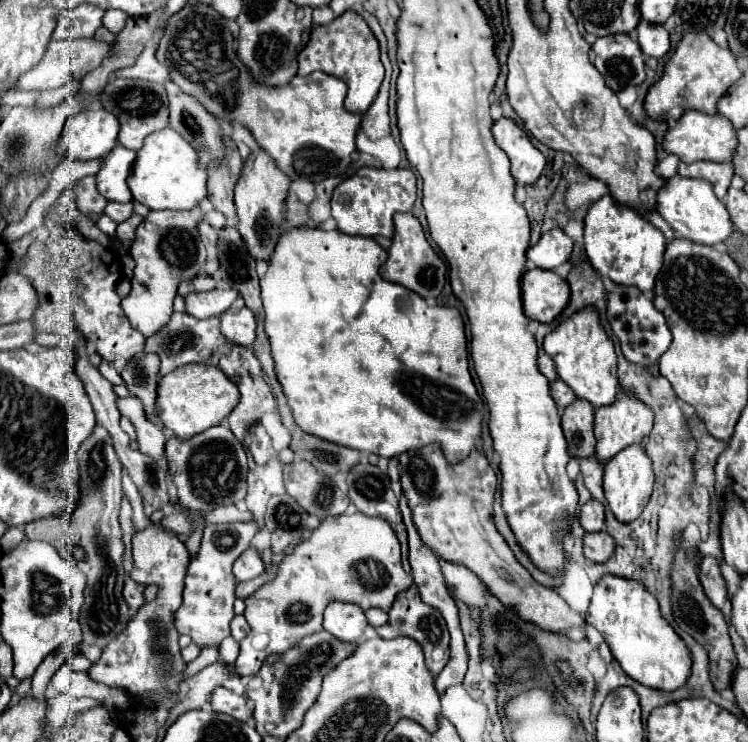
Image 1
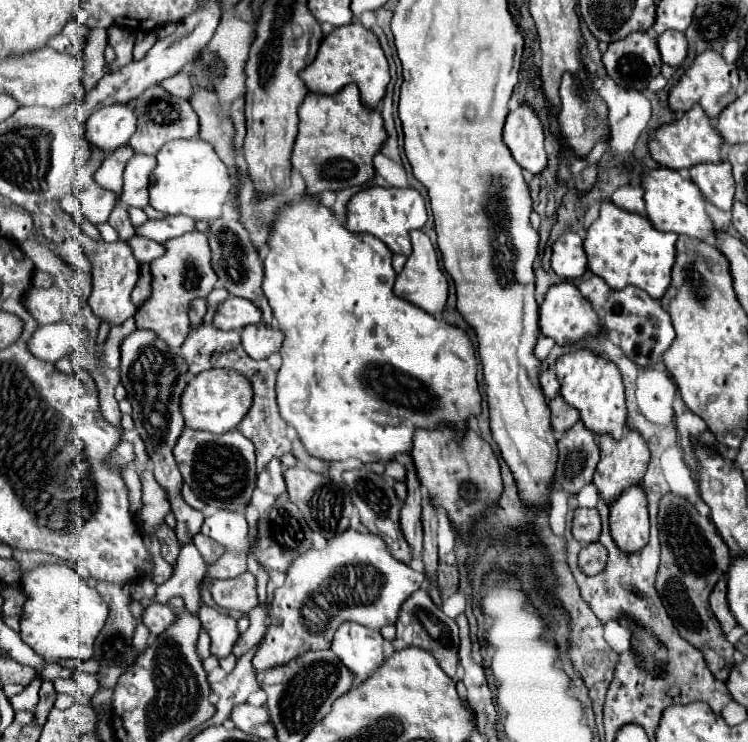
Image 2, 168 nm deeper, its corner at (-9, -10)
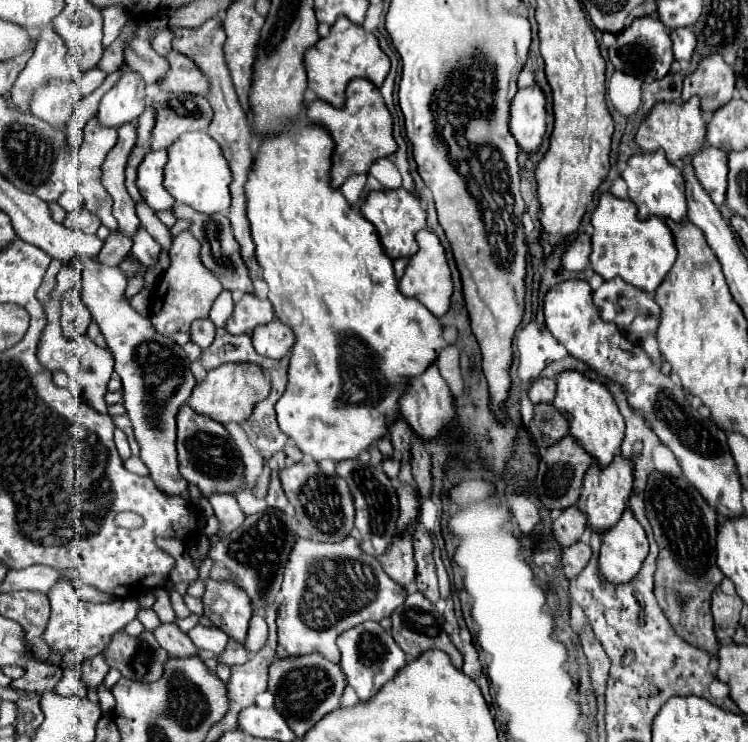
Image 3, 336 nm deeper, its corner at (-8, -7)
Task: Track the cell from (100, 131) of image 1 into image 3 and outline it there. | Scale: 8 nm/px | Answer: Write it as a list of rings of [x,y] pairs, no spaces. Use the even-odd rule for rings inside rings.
[[[128,70],[120,82],[110,88],[98,110],[98,120],[104,126],[120,128],[122,124],[134,122],[146,110],[146,84],[142,78]]]

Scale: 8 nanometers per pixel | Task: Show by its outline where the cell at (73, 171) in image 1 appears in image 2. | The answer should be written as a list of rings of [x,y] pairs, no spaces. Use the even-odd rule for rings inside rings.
[[[123,145],[117,151],[113,151],[113,155],[107,157],[95,173],[95,181],[101,187],[113,191],[117,195],[117,201],[123,191],[123,169],[131,157],[133,157],[133,149],[129,145]]]

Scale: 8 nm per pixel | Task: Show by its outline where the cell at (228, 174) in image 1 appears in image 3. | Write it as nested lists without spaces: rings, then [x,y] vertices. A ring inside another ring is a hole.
[[[172,50],[166,60],[170,62],[170,72],[160,82],[160,88],[164,92],[186,92],[186,94],[208,94],[208,78],[196,68],[192,60],[188,60],[184,54]]]

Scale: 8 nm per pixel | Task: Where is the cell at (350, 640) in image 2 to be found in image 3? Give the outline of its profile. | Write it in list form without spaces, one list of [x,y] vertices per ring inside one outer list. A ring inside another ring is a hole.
[[[378,622],[358,624],[348,632],[342,632],[336,642],[342,652],[340,666],[346,674],[348,684],[356,690],[360,700],[368,700],[370,696],[374,696],[406,664],[404,652],[398,648],[394,638]]]

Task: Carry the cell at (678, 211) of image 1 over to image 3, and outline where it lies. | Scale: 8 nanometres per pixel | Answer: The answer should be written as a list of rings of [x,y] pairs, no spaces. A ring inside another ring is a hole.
[[[642,152],[628,160],[622,178],[628,184],[630,200],[638,206],[638,218],[648,220],[652,216],[658,218],[672,218],[678,224],[688,224],[688,204],[686,204],[686,184],[682,170],[672,166],[664,152]]]

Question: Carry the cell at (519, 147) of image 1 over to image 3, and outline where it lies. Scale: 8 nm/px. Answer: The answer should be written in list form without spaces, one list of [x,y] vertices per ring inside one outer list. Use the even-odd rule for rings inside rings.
[[[540,86],[518,90],[510,106],[510,132],[524,154],[538,152],[546,132],[546,98]]]

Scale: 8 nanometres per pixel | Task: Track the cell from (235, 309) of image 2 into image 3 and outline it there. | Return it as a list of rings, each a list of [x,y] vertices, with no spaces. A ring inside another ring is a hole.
[[[244,294],[236,306],[232,316],[226,320],[226,330],[230,334],[248,334],[260,324],[268,324],[274,320],[274,310],[268,300],[260,300],[254,294]]]

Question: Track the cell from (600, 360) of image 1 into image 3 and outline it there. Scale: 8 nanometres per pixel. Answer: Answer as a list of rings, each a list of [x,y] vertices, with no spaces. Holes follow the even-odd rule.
[[[576,370],[560,372],[556,382],[558,382],[558,390],[556,390],[554,406],[568,416],[570,434],[580,442],[584,450],[588,450],[592,458],[596,458],[602,466],[606,466],[618,454],[624,438],[624,418],[616,408],[616,400],[612,400],[612,394],[602,382],[590,380],[588,376]]]

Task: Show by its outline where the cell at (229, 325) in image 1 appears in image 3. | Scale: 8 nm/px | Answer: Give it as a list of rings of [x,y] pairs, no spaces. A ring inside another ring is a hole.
[[[272,320],[260,328],[254,328],[252,344],[258,354],[280,360],[290,352],[292,344],[294,344],[294,334],[280,320]]]

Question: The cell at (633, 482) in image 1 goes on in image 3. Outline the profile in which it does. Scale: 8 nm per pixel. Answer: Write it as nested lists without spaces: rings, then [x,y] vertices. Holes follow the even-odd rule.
[[[626,508],[622,518],[602,534],[600,572],[612,584],[624,584],[632,580],[648,554],[648,540],[642,524],[634,512]]]

